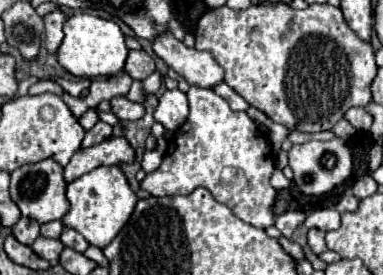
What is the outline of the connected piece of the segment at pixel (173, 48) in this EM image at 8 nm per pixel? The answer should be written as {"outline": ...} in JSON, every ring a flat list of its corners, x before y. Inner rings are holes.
{"outline":[[172,32,158,36,152,46,154,52,190,86,212,90,214,86,224,82,224,68,212,58,210,52,186,48,172,36]]}

